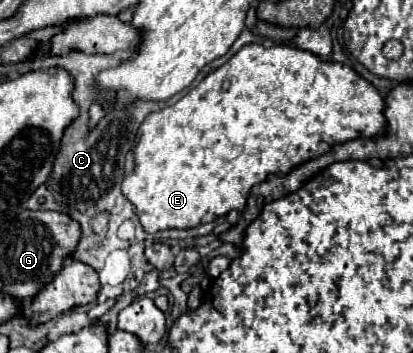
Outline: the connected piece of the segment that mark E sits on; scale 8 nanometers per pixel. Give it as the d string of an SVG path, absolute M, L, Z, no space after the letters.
M252 43L252 45L242 47L222 67L212 71L200 85L190 89L178 103L168 105L160 111L154 111L144 119L142 127L138 129L138 143L132 151L132 159L126 161L126 177L124 177L124 183L122 183L122 193L136 207L140 223L142 223L144 231L148 231L148 233L156 233L156 231L164 231L164 229L188 229L188 227L196 227L196 225L202 225L202 223L210 223L210 221L216 221L218 217L224 217L232 209L244 209L252 187L258 185L258 183L264 183L270 175L284 177L294 167L328 153L334 145L340 145L340 143L346 143L346 141L358 139L358 137L362 139L364 133L366 133L366 139L374 139L374 137L384 135L386 133L384 107L386 105L384 105L384 97L380 95L380 91L372 83L362 79L352 67L348 67L344 63L324 61L310 51L290 47L290 45L264 47L264 45Z

